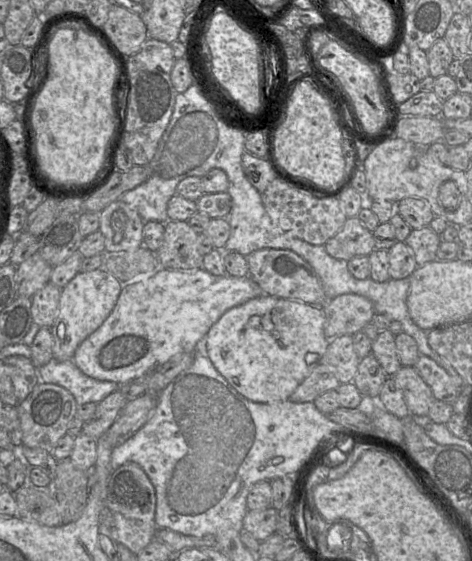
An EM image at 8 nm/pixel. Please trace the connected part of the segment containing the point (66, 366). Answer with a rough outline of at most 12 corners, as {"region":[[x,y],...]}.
{"region":[[73,360],[37,367],[41,382],[64,387],[78,405],[121,386],[85,375]]}

